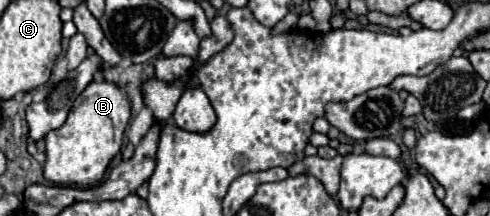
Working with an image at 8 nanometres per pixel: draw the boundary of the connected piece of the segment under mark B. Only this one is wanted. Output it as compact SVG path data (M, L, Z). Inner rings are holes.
M92 82L74 102L64 126L46 134L44 178L60 186L100 184L110 160L122 148L122 136L130 120L130 102L122 90L108 82Z

